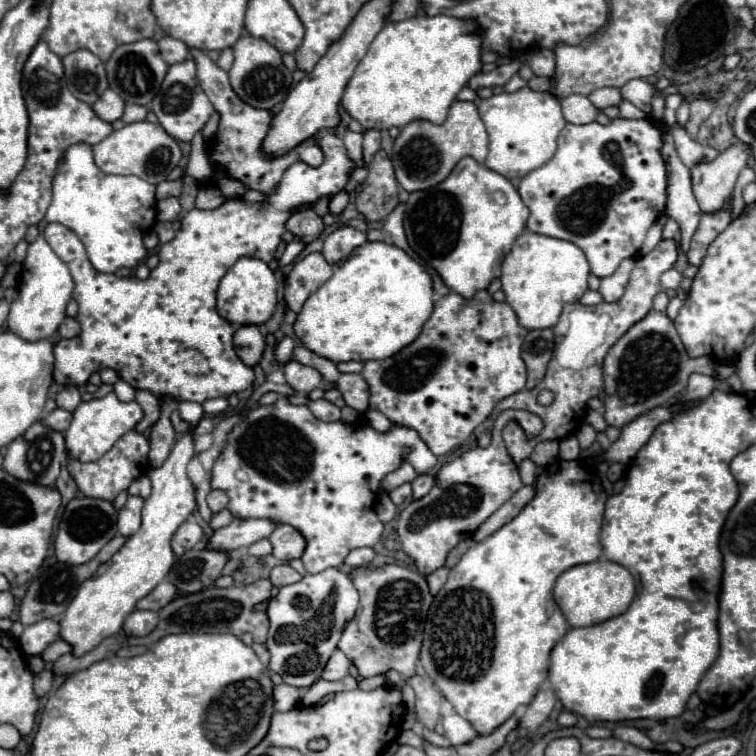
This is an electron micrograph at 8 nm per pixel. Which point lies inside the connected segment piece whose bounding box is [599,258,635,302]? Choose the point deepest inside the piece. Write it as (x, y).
(612, 287)

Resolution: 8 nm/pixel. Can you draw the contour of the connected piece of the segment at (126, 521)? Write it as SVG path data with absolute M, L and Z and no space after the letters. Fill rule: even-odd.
M129 496L127 504L121 508L119 518L117 518L117 528L119 534L123 534L125 538L135 534L141 526L141 510L143 510L143 500L137 496Z

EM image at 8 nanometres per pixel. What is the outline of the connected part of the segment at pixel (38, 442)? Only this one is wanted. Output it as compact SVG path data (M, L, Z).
M35 422L23 436L15 438L7 446L5 460L3 460L3 470L11 472L11 476L15 476L19 480L31 480L35 484L53 486L55 480L57 480L57 476L59 476L61 460L65 456L67 456L67 448L65 448L63 434L57 432L57 430L51 430L43 422Z

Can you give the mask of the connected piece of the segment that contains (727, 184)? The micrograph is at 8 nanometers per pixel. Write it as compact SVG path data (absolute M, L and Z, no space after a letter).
M741 146L723 150L713 162L691 168L695 198L705 214L723 210L733 200L737 174L747 164L747 152Z

